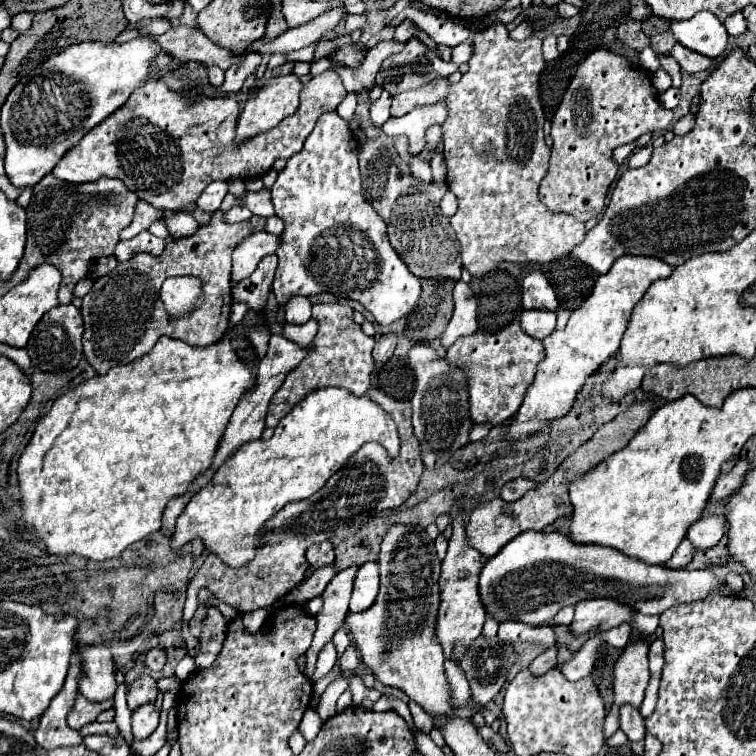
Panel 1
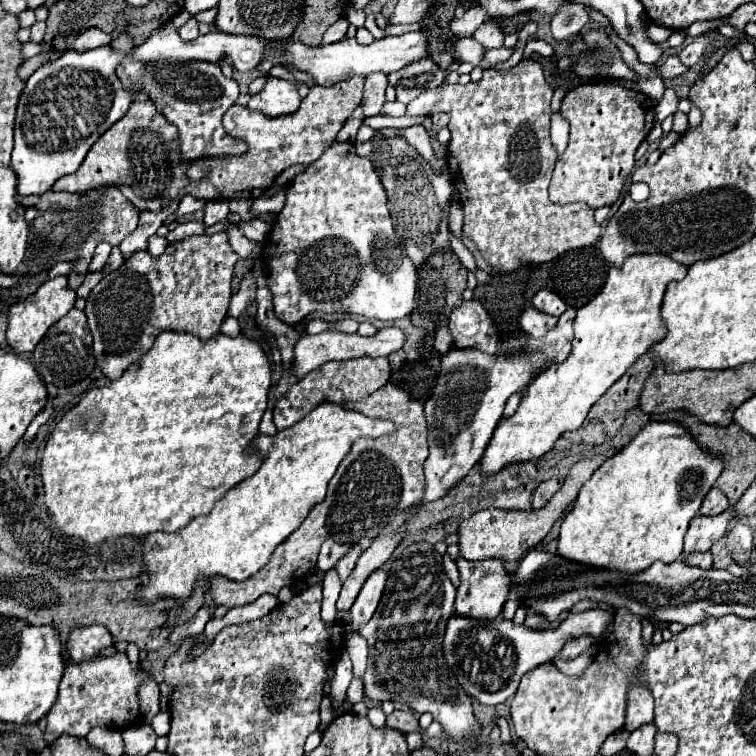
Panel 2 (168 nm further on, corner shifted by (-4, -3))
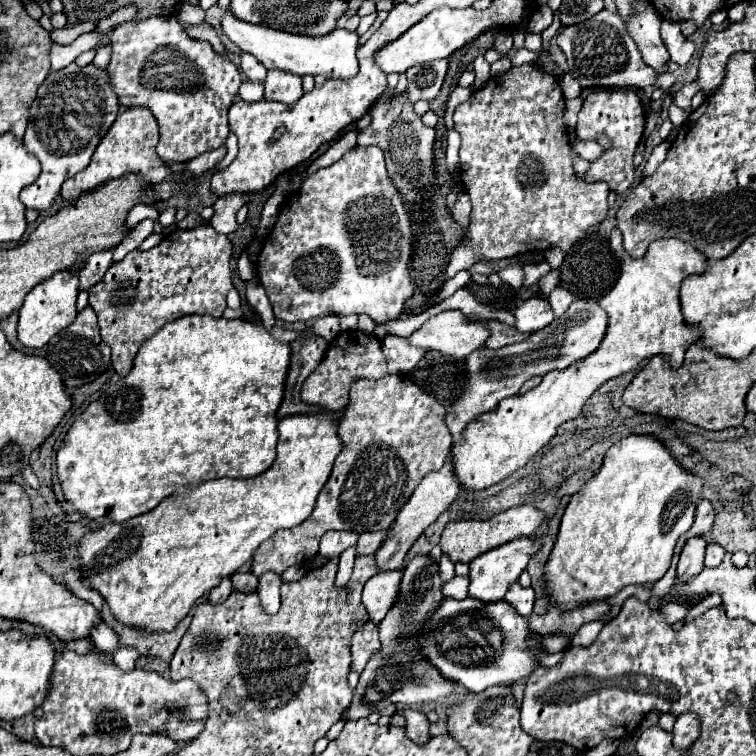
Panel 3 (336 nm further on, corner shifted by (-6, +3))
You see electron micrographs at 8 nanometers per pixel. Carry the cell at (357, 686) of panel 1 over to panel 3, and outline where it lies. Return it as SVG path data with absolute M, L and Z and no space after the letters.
M398 710L398 712L406 718L406 726L404 726L406 736L416 744L426 744L430 740L426 714L418 710Z

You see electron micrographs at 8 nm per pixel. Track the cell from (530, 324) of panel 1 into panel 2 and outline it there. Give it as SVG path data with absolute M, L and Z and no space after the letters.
M528 308L522 312L520 316L520 330L532 338L544 338L556 324L558 324L558 318L556 316L550 316L550 314L544 314L540 310L534 310L534 308Z

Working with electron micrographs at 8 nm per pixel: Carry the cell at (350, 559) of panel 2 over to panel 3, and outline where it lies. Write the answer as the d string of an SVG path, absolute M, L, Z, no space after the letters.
M390 528L388 530L378 530L378 532L364 532L360 534L360 540L358 540L358 554L374 554L382 542L388 538L390 534Z

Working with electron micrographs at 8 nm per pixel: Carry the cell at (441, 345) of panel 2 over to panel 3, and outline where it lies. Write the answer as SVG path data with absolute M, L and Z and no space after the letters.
M446 310L438 316L432 316L418 332L406 340L416 346L438 350L444 356L462 360L474 350L486 348L488 338L490 330L484 324L468 322L460 310Z

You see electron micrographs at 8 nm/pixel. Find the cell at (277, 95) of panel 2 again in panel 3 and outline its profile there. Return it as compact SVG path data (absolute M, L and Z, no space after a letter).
M278 68L268 70L268 76L264 80L264 98L282 102L282 104L294 104L302 96L302 78Z

